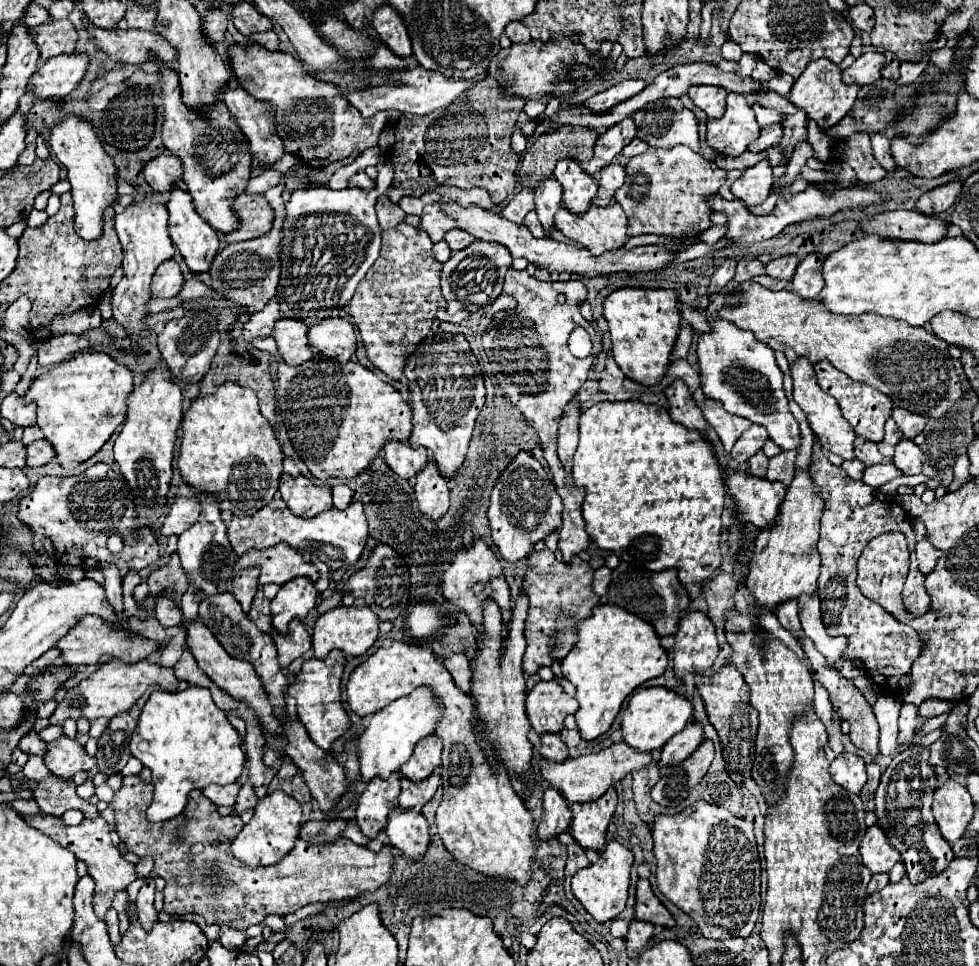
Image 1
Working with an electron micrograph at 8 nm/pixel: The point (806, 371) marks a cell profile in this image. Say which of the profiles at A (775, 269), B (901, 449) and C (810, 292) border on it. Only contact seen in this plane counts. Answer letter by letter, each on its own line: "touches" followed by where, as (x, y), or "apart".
A: apart
B: apart
C: apart

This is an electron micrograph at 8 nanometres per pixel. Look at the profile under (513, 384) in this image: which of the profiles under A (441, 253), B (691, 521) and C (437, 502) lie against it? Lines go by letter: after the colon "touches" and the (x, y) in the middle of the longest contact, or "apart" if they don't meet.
A: apart
B: touches (582, 505)
C: apart

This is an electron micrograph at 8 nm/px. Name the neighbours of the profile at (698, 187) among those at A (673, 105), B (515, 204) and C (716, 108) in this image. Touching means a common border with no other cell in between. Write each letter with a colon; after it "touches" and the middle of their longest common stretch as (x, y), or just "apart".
A: touches (675, 146)
B: apart
C: apart

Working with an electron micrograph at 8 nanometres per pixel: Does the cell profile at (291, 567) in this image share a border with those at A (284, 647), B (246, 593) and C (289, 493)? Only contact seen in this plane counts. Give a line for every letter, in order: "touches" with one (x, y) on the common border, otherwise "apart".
A: apart
B: touches (251, 567)
C: apart

